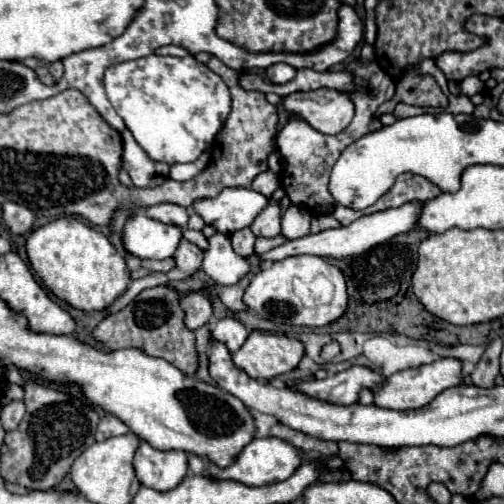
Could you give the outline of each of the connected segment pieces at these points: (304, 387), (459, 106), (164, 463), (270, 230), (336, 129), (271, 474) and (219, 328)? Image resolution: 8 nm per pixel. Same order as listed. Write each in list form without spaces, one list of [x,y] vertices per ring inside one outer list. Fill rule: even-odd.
[[[350,367],[342,373],[330,375],[322,381],[300,381],[292,385],[294,391],[300,391],[312,399],[320,399],[334,405],[354,405],[358,401],[358,391],[362,387],[376,389],[380,387],[384,377],[368,367]]]
[[[446,91],[446,95],[450,99],[450,105],[448,105],[450,113],[472,113],[474,111],[474,105],[466,95],[458,95],[456,97],[456,95],[450,95],[448,91]]]
[[[140,439],[132,465],[144,487],[170,491],[184,479],[188,471],[188,455],[184,451],[158,451]]]
[[[278,189],[272,193],[268,207],[260,211],[260,215],[252,221],[250,229],[256,237],[276,237],[280,235],[280,201],[284,197],[284,191]]]
[[[334,89],[292,93],[284,99],[284,109],[324,135],[340,133],[354,117],[354,103],[346,93]]]
[[[266,437],[266,439],[252,439],[240,451],[240,455],[234,459],[234,463],[228,467],[218,467],[218,465],[210,463],[208,475],[214,481],[236,481],[236,483],[244,483],[248,487],[262,487],[262,485],[270,485],[270,483],[288,479],[300,467],[300,463],[302,463],[302,457],[296,447],[292,447],[290,443],[286,443],[282,439]]]
[[[224,317],[224,319],[216,321],[216,325],[214,325],[214,329],[210,331],[210,335],[212,335],[214,341],[224,343],[230,353],[236,353],[236,351],[242,347],[242,343],[246,341],[248,331],[246,331],[246,327],[244,327],[240,321],[236,321],[234,317]]]

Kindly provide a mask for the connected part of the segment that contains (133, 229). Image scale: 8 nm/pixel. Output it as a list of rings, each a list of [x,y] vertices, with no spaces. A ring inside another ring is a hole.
[[[134,213],[122,231],[122,249],[138,259],[168,259],[174,255],[182,231],[176,225],[164,225],[146,217],[144,213]]]

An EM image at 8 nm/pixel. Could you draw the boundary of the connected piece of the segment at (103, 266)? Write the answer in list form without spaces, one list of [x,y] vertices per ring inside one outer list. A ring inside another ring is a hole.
[[[60,217],[32,231],[26,239],[26,253],[42,283],[74,309],[102,311],[114,303],[130,283],[130,271],[122,253],[116,251],[104,233],[76,217]]]

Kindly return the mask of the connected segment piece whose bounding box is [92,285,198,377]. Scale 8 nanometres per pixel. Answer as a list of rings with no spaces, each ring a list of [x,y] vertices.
[[[158,285],[152,289],[144,289],[134,301],[116,315],[104,317],[96,329],[92,331],[94,341],[102,343],[106,351],[118,351],[136,347],[150,357],[160,357],[178,367],[184,375],[194,377],[198,369],[198,353],[196,353],[196,337],[194,331],[184,325],[184,311],[180,307],[180,293]]]

